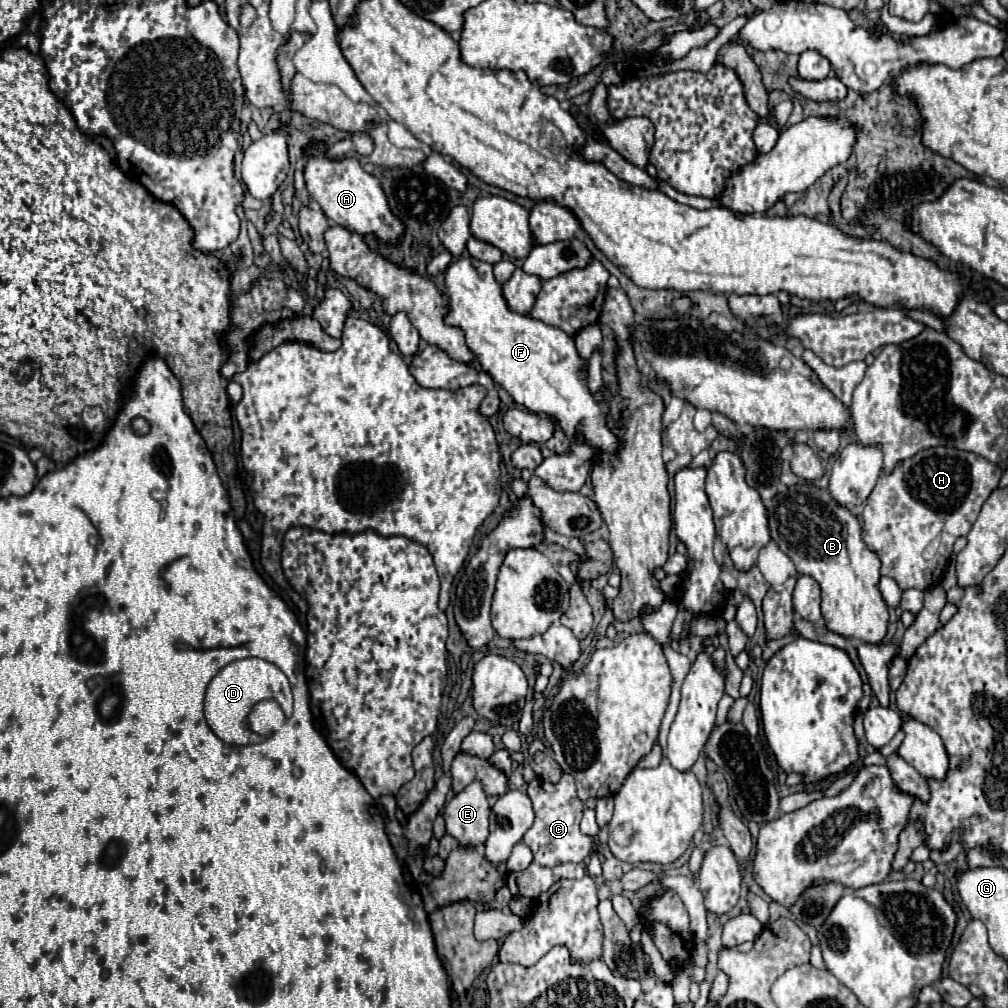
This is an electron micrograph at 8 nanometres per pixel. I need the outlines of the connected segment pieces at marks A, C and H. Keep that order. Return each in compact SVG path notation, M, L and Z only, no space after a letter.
M322 142L308 144L306 156L310 158L304 168L306 188L334 224L340 224L350 232L356 232L362 236L374 234L384 244L398 244L402 240L404 224L392 214L386 194L380 186L380 180L368 174L356 158L344 158L334 162L326 156L326 146Z
M562 774L562 778L556 784L534 778L528 782L526 794L532 800L536 818L534 818L534 824L526 830L522 842L532 850L534 862L548 868L564 862L584 862L594 852L594 838L580 832L584 802L576 796L572 774Z
M934 446L916 452L912 458L906 458L894 466L892 472L882 472L872 494L864 506L864 542L878 554L882 568L880 574L894 578L902 590L916 588L928 590L942 580L944 566L952 554L952 544L956 538L966 536L976 522L982 504L994 488L998 488L1002 468L988 462L984 456L974 452L956 450L952 446Z

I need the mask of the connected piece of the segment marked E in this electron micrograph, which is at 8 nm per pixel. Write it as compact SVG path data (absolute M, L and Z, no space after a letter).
M478 780L470 782L462 792L444 806L446 832L454 836L460 846L478 846L488 838L490 804Z

